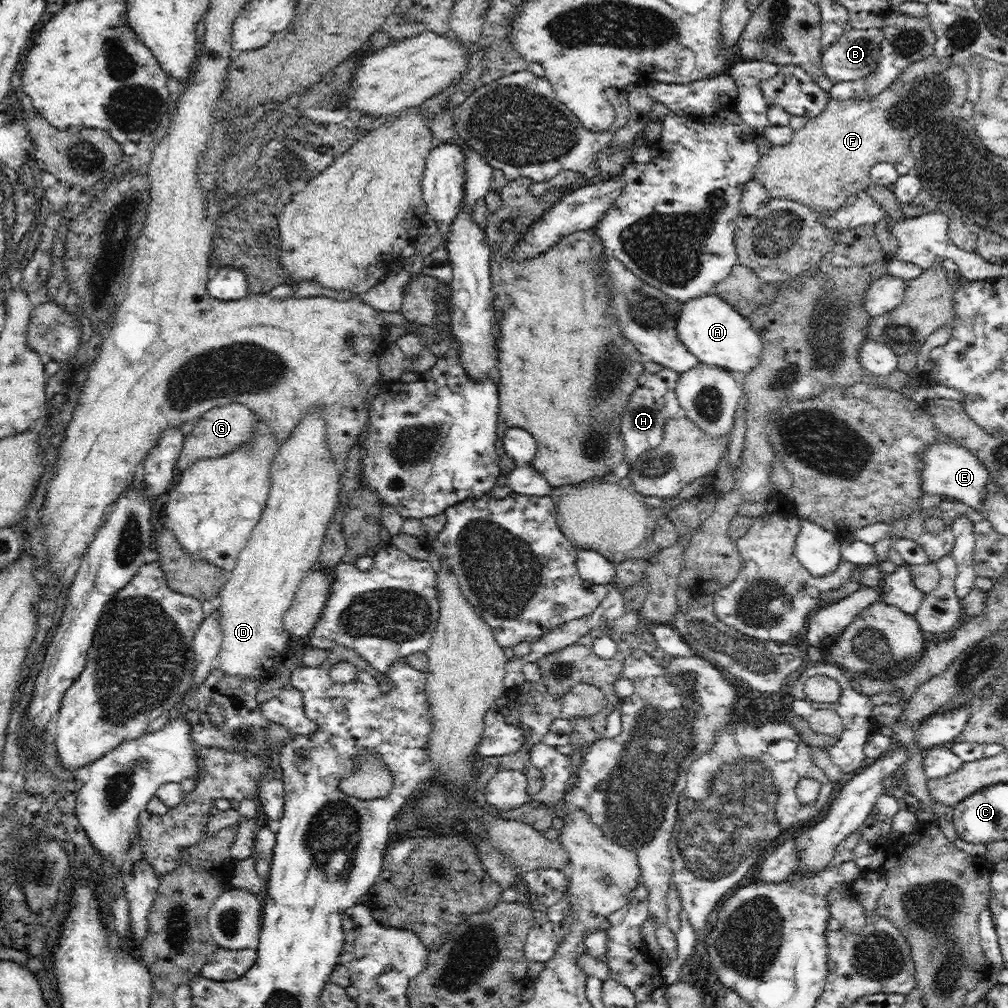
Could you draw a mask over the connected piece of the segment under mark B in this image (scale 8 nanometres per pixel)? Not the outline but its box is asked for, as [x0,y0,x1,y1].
[822,28,883,81]

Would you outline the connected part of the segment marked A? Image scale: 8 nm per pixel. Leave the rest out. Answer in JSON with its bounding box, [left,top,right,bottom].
[676,293,762,374]

